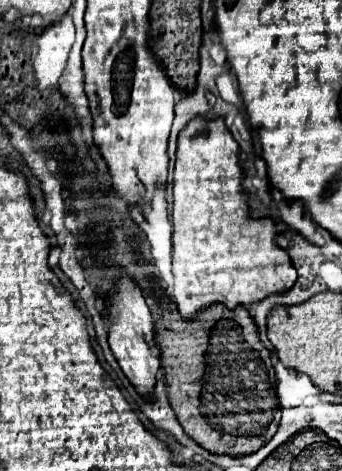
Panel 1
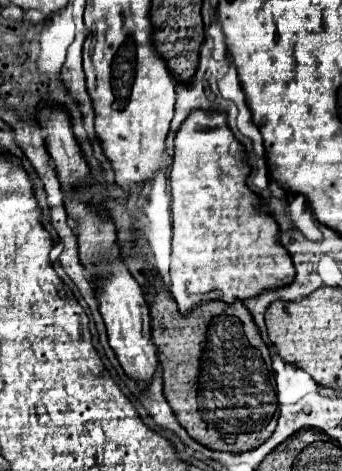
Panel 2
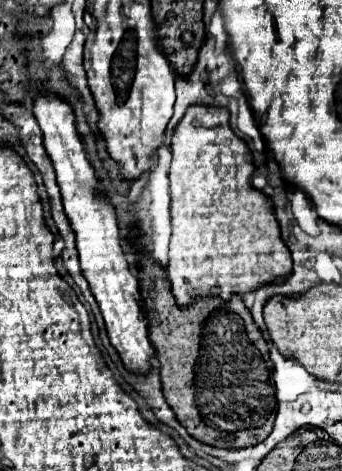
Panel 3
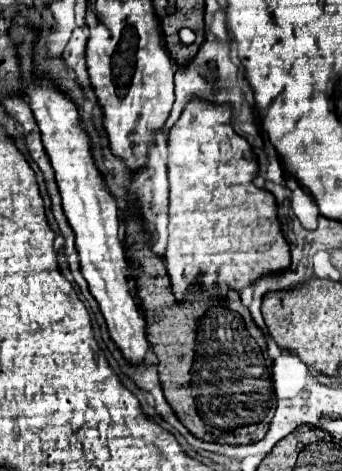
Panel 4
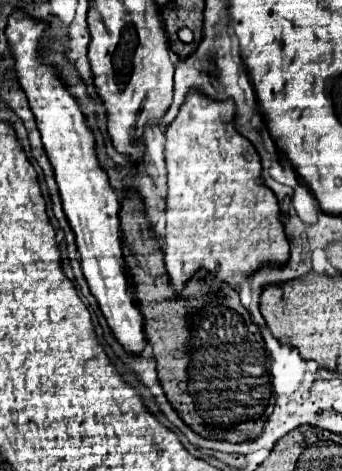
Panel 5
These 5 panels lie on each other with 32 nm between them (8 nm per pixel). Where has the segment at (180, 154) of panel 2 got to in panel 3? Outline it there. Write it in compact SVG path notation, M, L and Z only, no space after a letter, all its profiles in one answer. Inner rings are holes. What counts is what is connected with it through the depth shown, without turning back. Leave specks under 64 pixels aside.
M192 104L188 106L184 118L176 124L172 132L172 162L170 162L170 214L172 214L172 236L168 252L168 278L172 282L172 294L178 304L190 304L192 296L218 294L228 300L232 292L244 294L256 290L264 282L288 276L292 270L290 250L280 236L280 224L274 216L274 206L270 196L256 190L250 184L254 174L252 154L242 138L238 138L230 128L228 108Z

